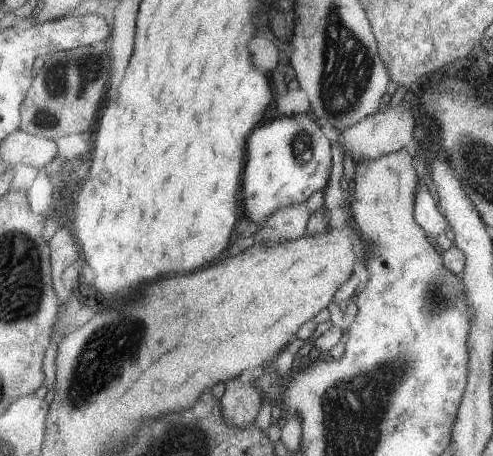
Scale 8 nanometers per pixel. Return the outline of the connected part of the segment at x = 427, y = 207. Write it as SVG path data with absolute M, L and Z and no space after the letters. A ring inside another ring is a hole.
M421 174L418 175L419 186L416 194L416 220L421 227L428 233L428 238L431 243L436 243L437 235L444 233L447 229L447 223L445 223L446 216L441 215L427 183Z

